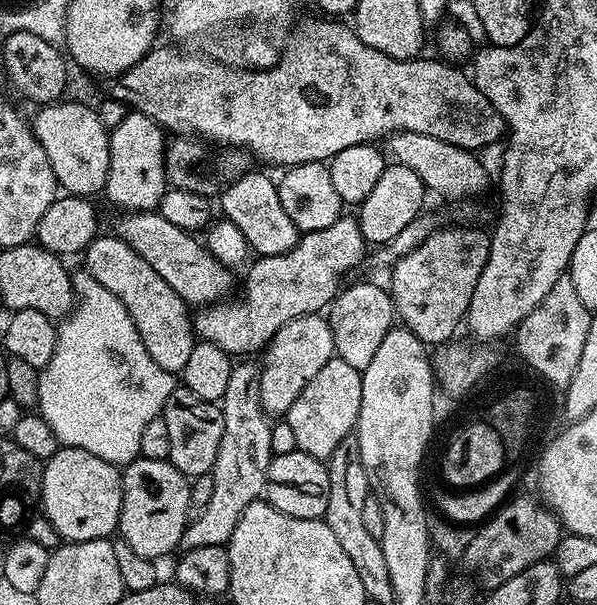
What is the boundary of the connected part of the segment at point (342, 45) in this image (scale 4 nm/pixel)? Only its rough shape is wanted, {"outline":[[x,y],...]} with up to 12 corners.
{"outline":[[340,20],[266,70],[157,45],[111,97],[279,168],[403,130],[480,152],[465,71]]}

